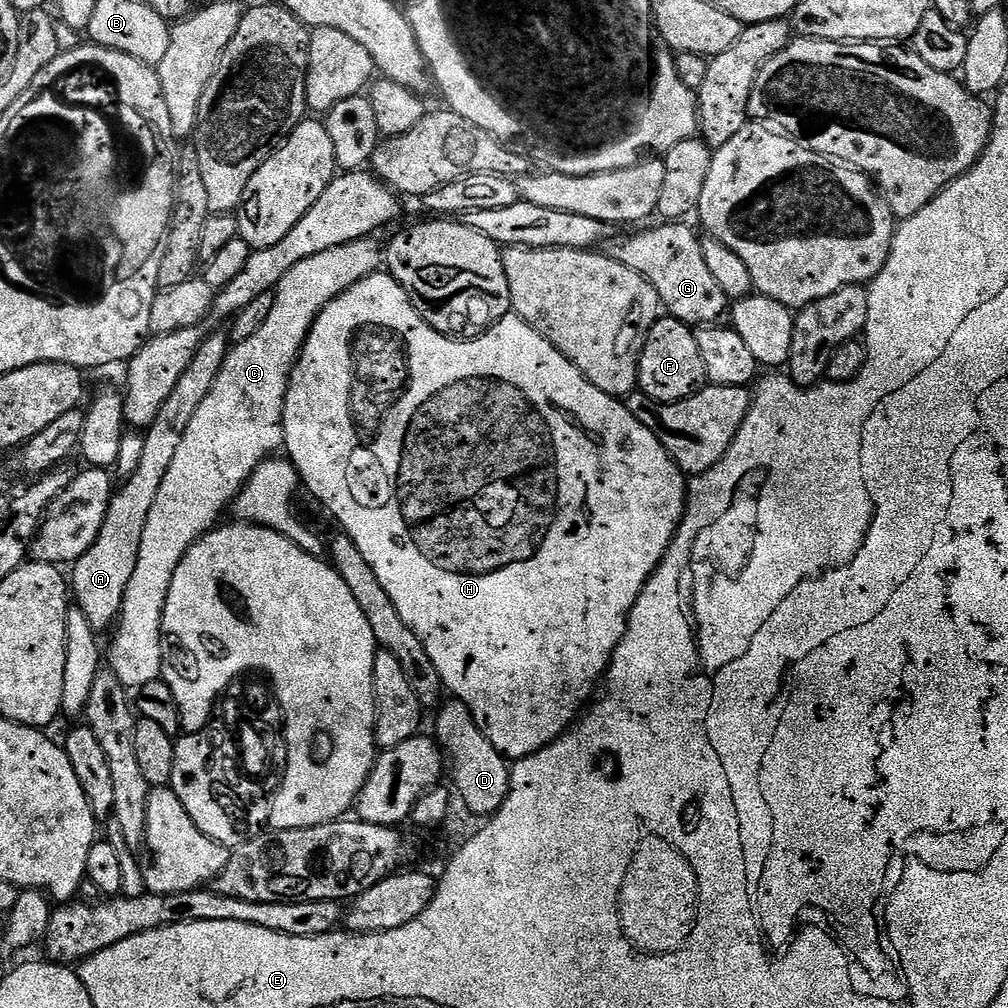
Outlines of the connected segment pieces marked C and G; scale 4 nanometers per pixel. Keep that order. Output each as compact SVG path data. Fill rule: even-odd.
M376 238L346 242L342 246L334 246L334 250L322 250L322 254L314 254L314 258L302 258L302 262L291 268L275 288L274 310L270 310L270 318L266 318L262 330L246 338L246 342L229 347L226 362L218 378L214 378L210 394L206 394L202 406L198 406L194 418L190 418L190 426L186 426L186 435L178 445L174 459L170 461L166 478L162 478L162 487L154 497L154 507L150 509L150 518L146 518L146 527L142 530L138 566L134 566L134 575L126 585L115 629L116 638L106 648L107 667L118 678L118 682L122 682L124 689L139 690L146 686L146 682L161 679L164 670L162 618L166 610L166 594L170 594L170 582L174 582L178 562L182 562L196 541L221 523L220 515L231 509L233 500L244 489L244 484L252 477L256 467L262 461L275 457L279 453L276 451L284 448L284 399L288 393L288 383L320 312L346 290L350 290L350 286L362 282L362 278L373 276L381 264L382 244Z
M660 222L657 228L648 228L645 232L636 232L625 240L616 240L609 248L606 248L607 255L612 259L622 262L622 266L630 266L642 278L654 286L660 295L660 303L666 309L667 315L673 316L675 320L689 326L712 326L725 319L730 308L730 301L726 294L722 294L722 286L718 286L717 280L710 275L710 269L706 266L706 258L702 258L701 237L696 236L692 228L687 228L684 222Z

